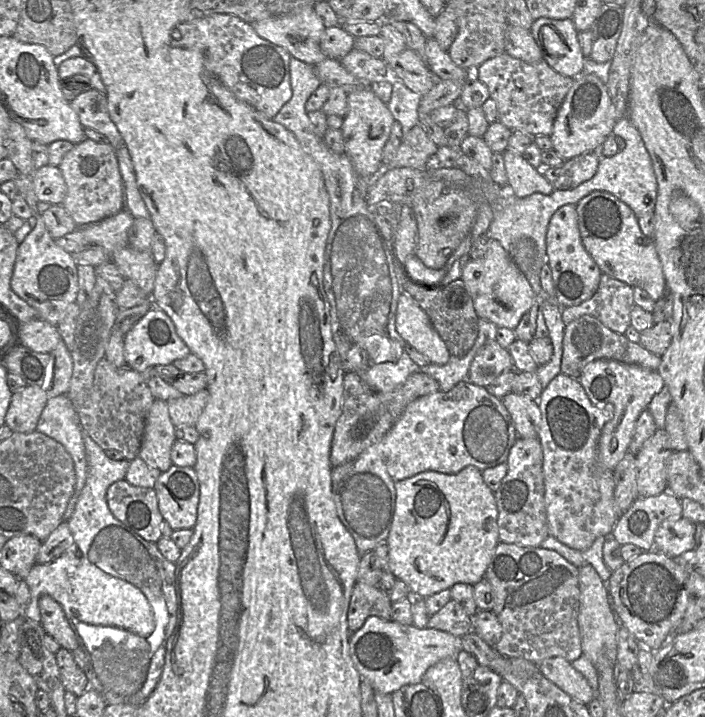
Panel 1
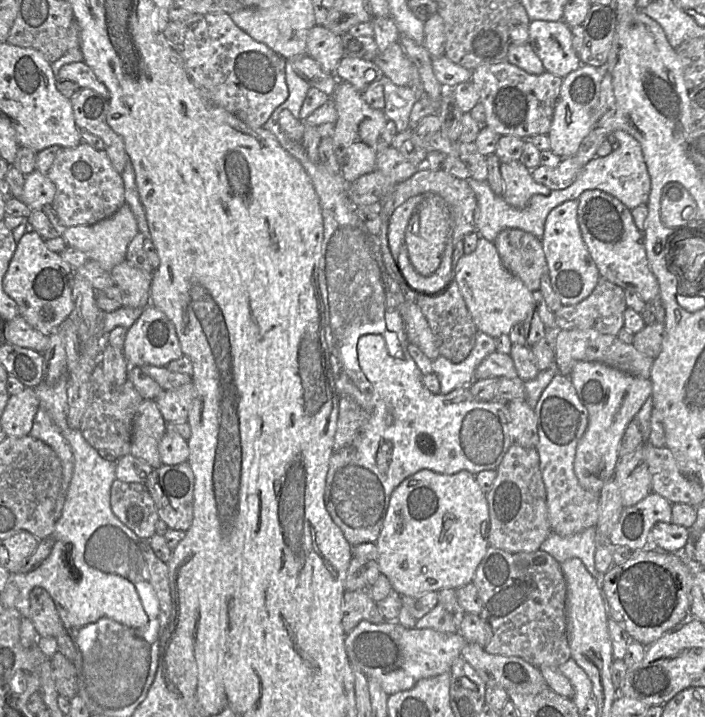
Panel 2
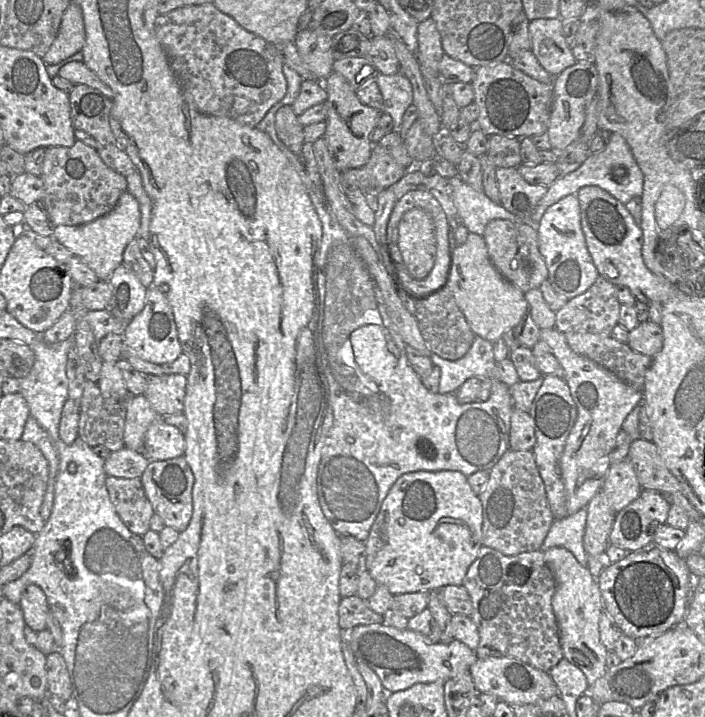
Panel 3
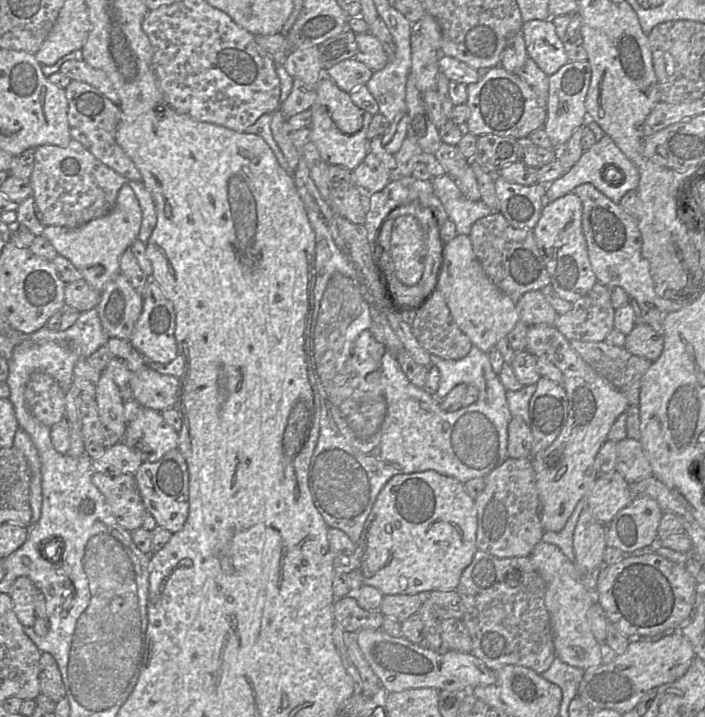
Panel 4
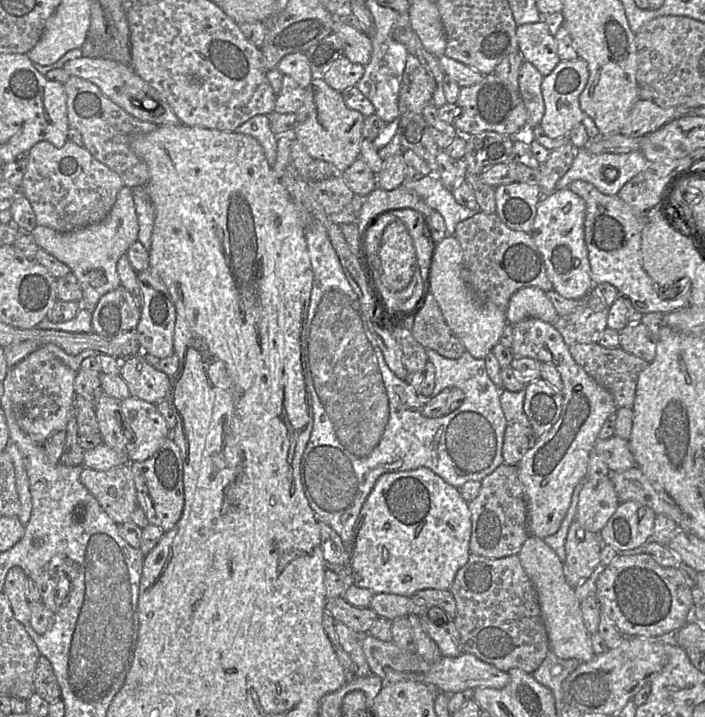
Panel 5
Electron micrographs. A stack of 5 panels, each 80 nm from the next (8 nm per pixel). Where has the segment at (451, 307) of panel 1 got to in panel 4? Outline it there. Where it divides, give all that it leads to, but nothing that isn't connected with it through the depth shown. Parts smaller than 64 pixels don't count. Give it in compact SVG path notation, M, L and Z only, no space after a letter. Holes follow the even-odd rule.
M438 291L415 313L411 329L426 351L442 359L462 359L473 346L455 323L443 295Z

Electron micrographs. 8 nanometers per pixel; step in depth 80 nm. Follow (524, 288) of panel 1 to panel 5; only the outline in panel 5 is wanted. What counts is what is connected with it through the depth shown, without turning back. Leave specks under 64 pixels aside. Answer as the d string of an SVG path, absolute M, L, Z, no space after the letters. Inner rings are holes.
M447 236L441 242L435 244L430 272L426 277L427 297L432 295L435 298L447 325L462 341L466 351L476 359L484 359L492 348L499 343L508 322L505 310L478 297L465 282L462 260L462 249L454 236Z

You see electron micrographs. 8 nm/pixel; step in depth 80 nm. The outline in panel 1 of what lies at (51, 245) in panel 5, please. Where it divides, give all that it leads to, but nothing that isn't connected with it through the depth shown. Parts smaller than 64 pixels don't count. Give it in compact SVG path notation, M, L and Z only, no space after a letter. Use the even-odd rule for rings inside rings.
M127 209L93 223L89 227L77 227L88 244L103 247L110 254L128 245L128 232L134 217Z

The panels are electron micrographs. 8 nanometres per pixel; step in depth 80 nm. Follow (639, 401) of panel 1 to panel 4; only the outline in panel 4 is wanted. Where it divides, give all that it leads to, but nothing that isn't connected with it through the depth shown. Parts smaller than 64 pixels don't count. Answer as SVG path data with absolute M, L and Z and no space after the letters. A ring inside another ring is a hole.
M530 325L525 350L535 357L546 358L560 369L568 400L567 419L558 437L549 447L530 456L541 502L542 526L545 532L558 532L597 480L595 457L607 441L612 425L627 410L629 403L623 393L581 358L555 326Z

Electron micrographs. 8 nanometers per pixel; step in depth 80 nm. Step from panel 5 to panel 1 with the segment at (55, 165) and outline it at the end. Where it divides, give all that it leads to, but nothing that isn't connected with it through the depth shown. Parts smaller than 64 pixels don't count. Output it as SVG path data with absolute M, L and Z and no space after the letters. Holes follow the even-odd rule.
M86 138L65 154L58 168L67 187L61 205L77 226L96 223L124 208L123 180L116 150L110 144L99 144Z

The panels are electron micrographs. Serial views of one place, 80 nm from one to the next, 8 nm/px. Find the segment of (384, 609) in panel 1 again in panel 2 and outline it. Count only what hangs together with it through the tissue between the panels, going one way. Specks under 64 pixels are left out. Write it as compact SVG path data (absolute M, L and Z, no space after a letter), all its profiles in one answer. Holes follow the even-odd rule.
M345 590L342 612L342 625L346 634L350 633L362 620L374 624L381 624L386 621L379 611L376 602L364 590Z

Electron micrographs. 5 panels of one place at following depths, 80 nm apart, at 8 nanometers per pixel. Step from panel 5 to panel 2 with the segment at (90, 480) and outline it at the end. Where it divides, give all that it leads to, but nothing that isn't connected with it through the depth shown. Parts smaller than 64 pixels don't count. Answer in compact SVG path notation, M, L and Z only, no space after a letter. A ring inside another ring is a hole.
M116 478L110 489L110 504L115 516L138 537L149 539L156 533L156 523L160 517L145 484L127 483Z

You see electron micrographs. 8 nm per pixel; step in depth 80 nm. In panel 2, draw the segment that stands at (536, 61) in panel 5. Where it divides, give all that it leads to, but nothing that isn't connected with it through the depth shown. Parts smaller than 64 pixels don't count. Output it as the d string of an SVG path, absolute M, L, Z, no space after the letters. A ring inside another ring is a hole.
M563 20L532 21L529 43L542 61L545 71L557 77L566 77L582 65L572 46L571 27Z

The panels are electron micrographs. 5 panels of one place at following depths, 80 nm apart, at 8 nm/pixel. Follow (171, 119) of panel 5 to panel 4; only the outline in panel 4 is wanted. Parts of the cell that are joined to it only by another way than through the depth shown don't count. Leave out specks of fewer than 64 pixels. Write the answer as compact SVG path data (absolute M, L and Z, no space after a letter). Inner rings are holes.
M68 60L60 66L58 72L70 80L84 82L95 87L113 104L119 106L119 96L106 74L101 70L92 68L85 61Z

